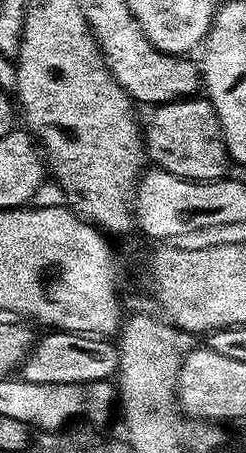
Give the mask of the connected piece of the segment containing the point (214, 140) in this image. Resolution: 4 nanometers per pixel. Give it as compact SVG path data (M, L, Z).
M188 97L174 99L171 103L161 103L154 108L151 120L145 123L145 155L154 166L163 171L173 173L182 179L193 181L213 181L224 178L228 174L229 160L225 141L221 137L221 125L217 121L217 113L206 97Z

